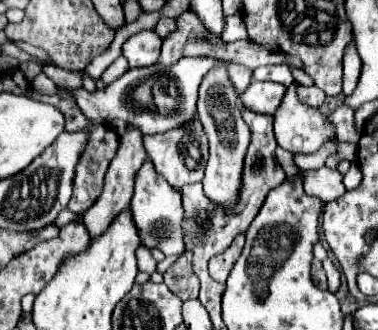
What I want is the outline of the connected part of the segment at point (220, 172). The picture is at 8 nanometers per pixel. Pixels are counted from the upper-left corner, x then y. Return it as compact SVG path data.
M228 62L216 64L204 76L204 80L200 84L198 118L204 126L204 132L208 134L208 142L210 142L210 158L208 158L206 174L202 180L204 192L210 200L214 200L222 206L232 206L236 202L236 196L240 190L240 172L242 172L242 164L244 164L244 154L250 144L250 128L242 120L236 98L238 98L236 88L228 76Z

